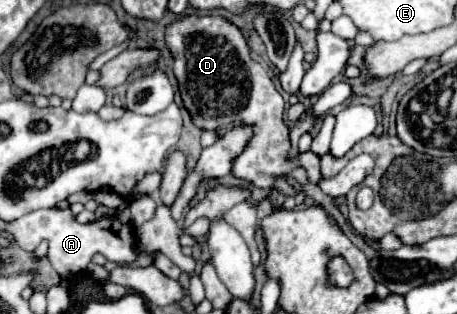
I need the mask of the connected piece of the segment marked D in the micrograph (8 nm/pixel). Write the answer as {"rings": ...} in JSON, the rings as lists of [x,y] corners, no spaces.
{"rings":[[[189,16],[167,26],[165,42],[175,58],[175,78],[183,106],[189,110],[191,120],[201,130],[211,130],[219,138],[241,124],[251,124],[253,134],[245,150],[233,160],[231,174],[237,180],[245,180],[257,188],[271,188],[275,178],[285,176],[297,166],[303,166],[309,182],[319,184],[321,190],[333,198],[345,196],[353,186],[361,184],[373,172],[373,158],[359,154],[353,158],[341,174],[329,180],[321,180],[319,156],[307,152],[289,162],[287,152],[291,148],[289,130],[283,122],[283,98],[275,90],[265,68],[249,54],[245,36],[237,26],[221,16]]]}

